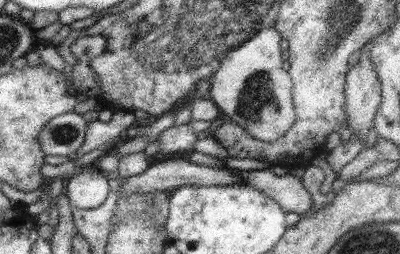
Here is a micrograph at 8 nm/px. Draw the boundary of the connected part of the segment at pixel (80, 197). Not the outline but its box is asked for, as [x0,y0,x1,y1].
[64,172,109,210]

